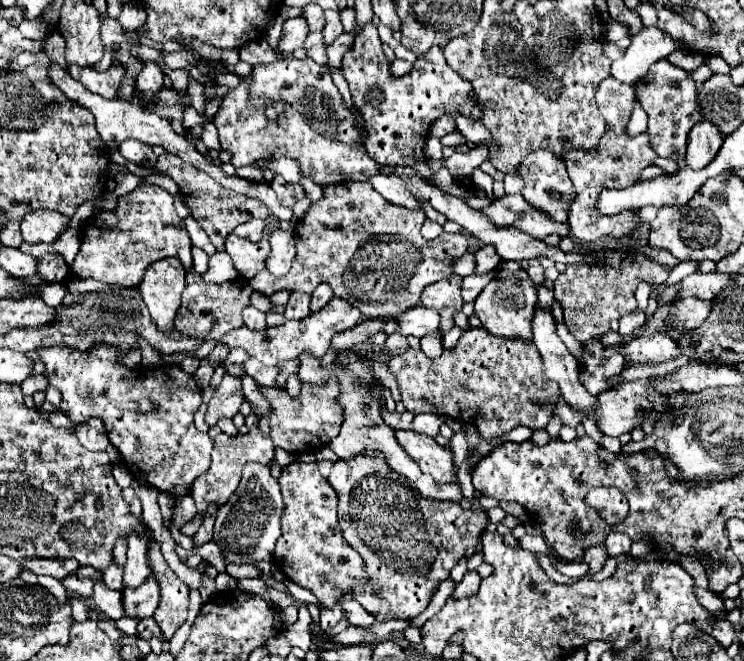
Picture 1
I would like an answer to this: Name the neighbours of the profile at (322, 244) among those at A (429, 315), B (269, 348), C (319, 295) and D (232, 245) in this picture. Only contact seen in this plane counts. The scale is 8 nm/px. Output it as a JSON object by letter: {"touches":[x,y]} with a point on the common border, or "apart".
{"A":{"touches":[408,309]},"B":{"touches":[351,305]},"C":{"touches":[325,283]},"D":{"touches":[255,274]}}

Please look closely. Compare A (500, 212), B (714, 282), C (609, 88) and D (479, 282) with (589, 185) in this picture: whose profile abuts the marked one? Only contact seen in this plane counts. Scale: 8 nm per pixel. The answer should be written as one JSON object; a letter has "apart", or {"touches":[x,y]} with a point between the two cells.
{"A":{"touches":[569,228]},"B":"apart","C":{"touches":[614,131]},"D":"apart"}

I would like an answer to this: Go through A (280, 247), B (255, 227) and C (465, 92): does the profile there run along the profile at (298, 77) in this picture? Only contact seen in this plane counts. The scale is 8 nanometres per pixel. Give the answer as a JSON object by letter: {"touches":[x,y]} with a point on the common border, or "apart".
{"A":"apart","B":"apart","C":{"touches":[370,155]}}

